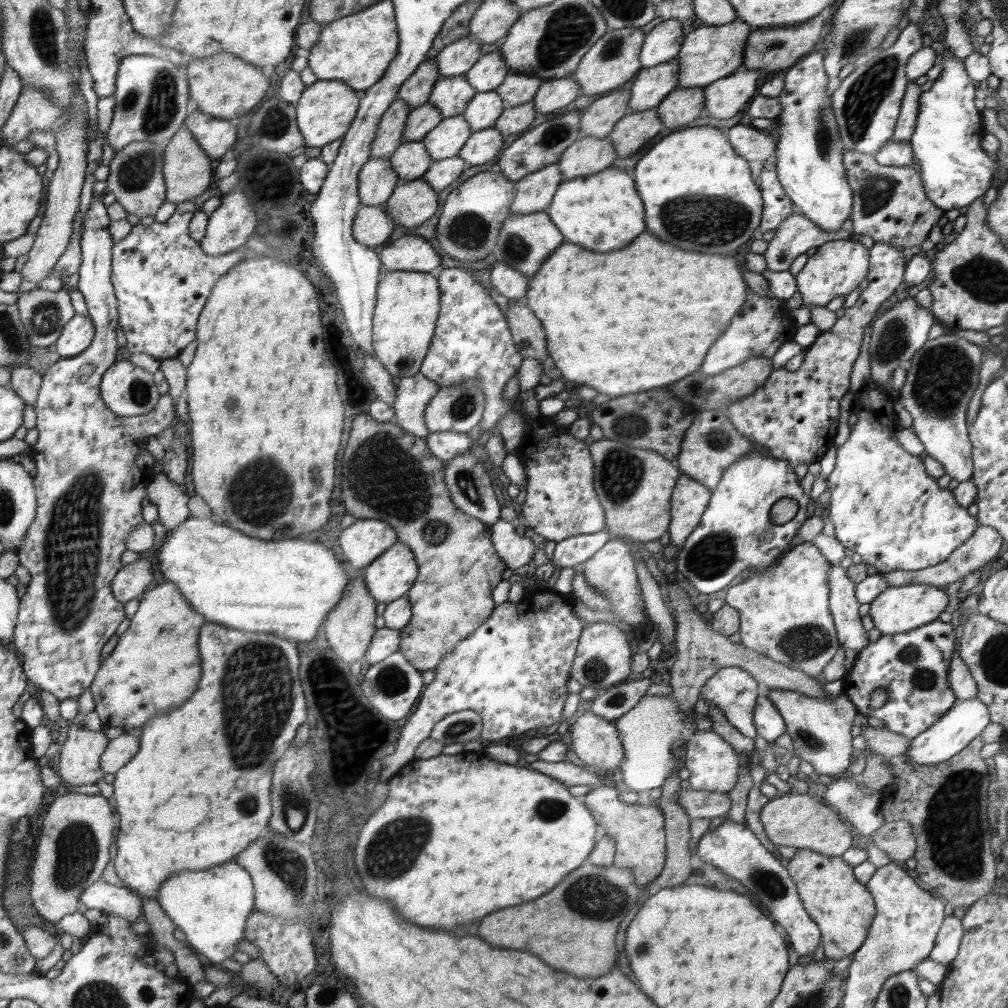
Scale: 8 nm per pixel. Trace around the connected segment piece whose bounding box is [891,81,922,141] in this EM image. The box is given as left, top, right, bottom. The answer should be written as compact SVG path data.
M910 81L907 84L907 89L900 108L900 115L891 140L909 141L910 137L914 134L915 124L920 110L920 96L922 96L922 90L916 83Z

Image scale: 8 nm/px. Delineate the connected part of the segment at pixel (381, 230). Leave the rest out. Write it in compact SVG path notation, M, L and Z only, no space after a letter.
M362 206L357 212L356 218L353 220L353 236L360 244L365 244L369 247L377 247L378 244L386 242L394 230L394 224L392 224L393 217L385 211L384 206Z

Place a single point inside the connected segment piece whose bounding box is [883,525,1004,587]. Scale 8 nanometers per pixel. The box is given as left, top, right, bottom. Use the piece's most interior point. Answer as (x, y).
(985, 543)

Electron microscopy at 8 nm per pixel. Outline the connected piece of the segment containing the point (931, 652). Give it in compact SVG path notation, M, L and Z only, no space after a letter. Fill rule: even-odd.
M936 619L921 627L910 629L908 632L882 634L877 641L869 643L856 654L852 671L848 676L842 677L844 684L842 693L848 696L860 714L872 715L883 720L885 728L889 731L913 739L930 728L935 721L940 720L943 713L948 712L957 699L949 684L948 673L954 646L958 643L958 631L952 627L952 623L944 623ZM877 688L887 690L887 699L880 708L871 708L871 696Z

